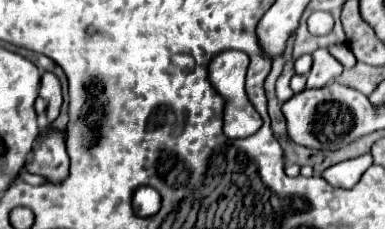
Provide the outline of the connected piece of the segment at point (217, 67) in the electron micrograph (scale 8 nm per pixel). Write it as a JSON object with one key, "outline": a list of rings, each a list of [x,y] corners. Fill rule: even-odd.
{"outline":[[[224,50],[224,52],[216,54],[210,64],[212,64],[212,86],[218,92],[222,92],[222,96],[226,98],[224,134],[230,138],[246,138],[246,136],[254,134],[262,126],[262,118],[250,104],[246,90],[244,90],[244,74],[246,74],[246,66],[248,66],[248,56],[244,56],[244,52],[238,50]]]}

